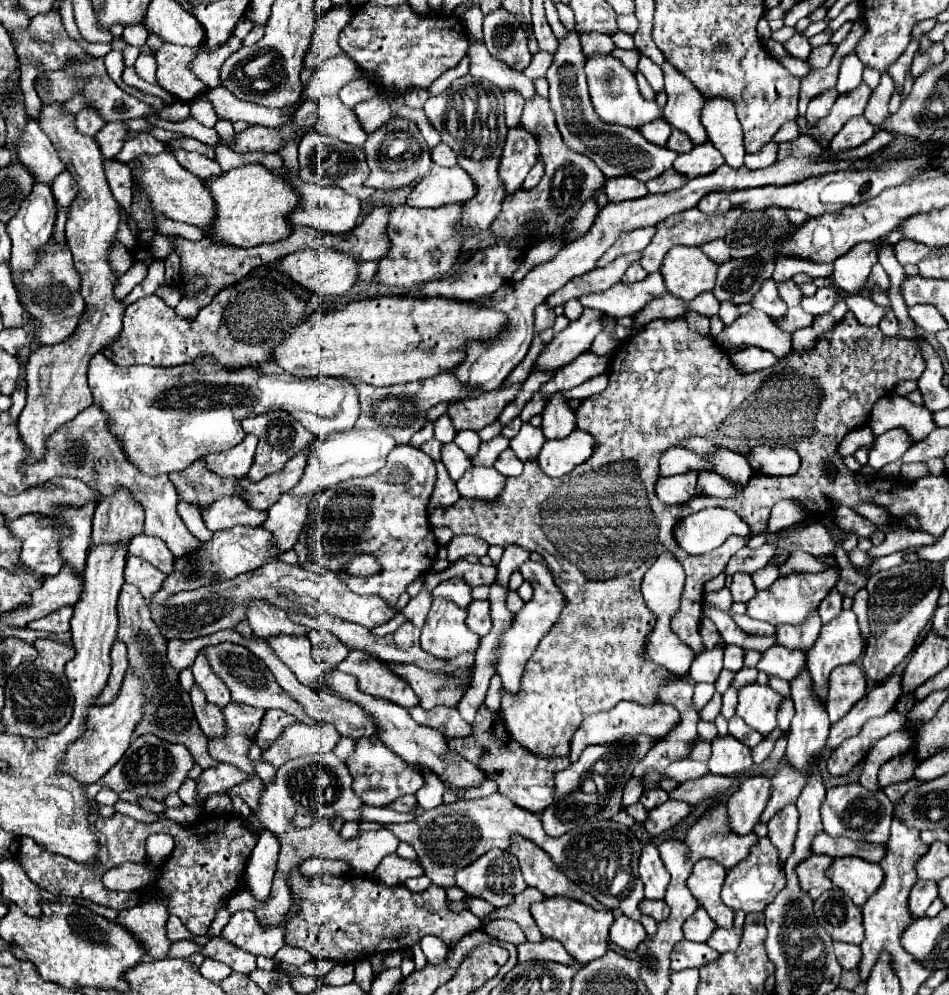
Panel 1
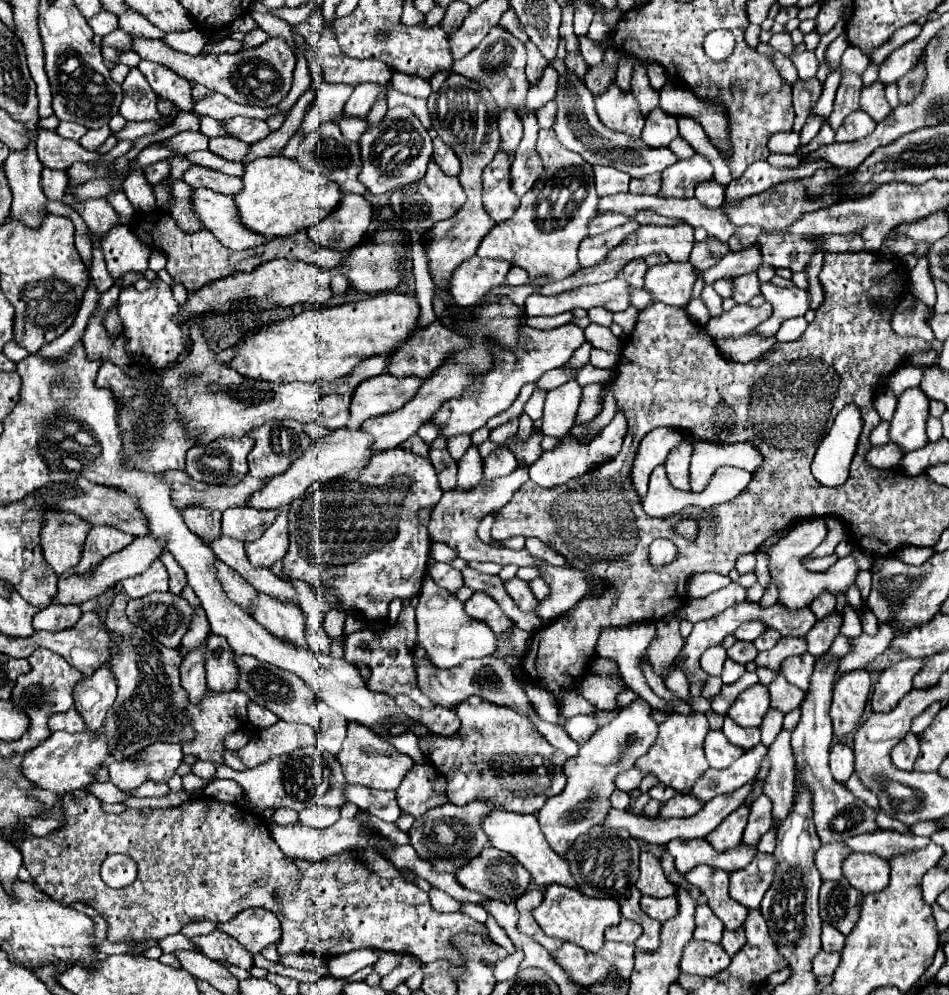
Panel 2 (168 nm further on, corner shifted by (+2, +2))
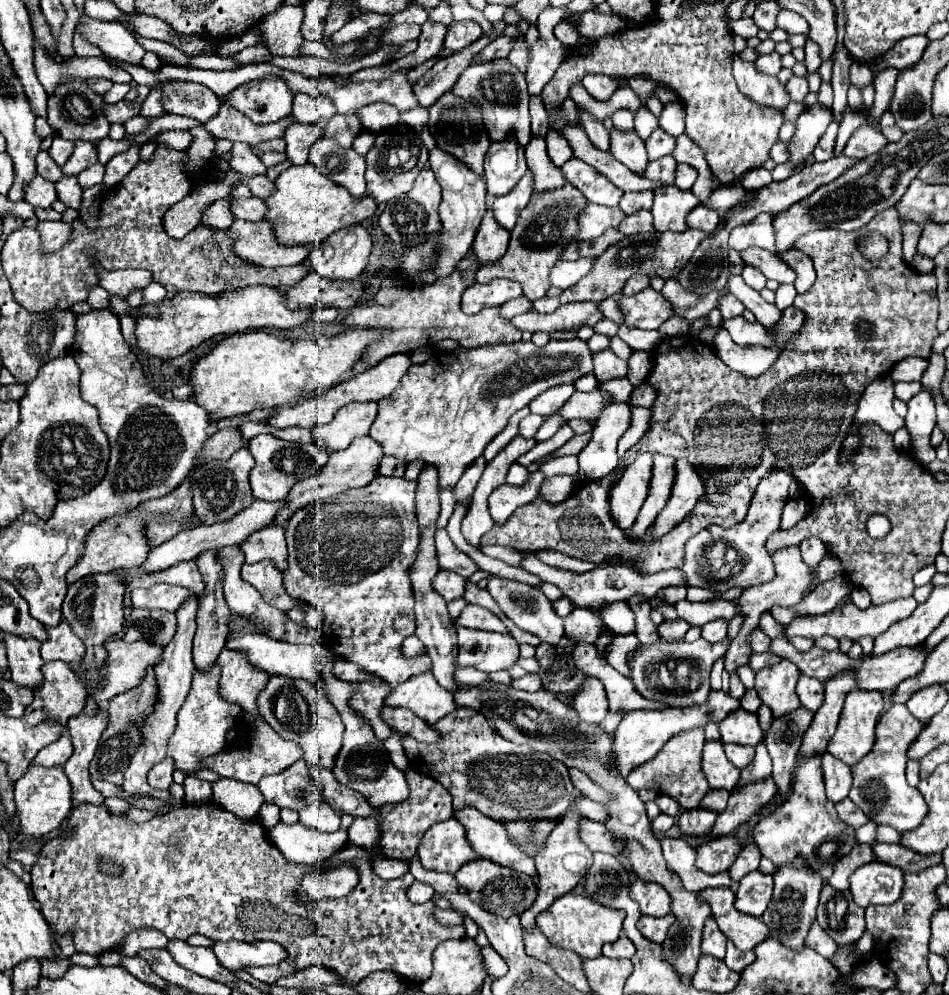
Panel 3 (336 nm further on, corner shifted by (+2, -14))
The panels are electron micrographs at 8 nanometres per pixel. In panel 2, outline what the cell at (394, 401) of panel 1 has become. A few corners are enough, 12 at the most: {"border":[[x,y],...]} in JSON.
{"border":[[393,374],[363,380],[347,428],[403,408],[423,380]]}

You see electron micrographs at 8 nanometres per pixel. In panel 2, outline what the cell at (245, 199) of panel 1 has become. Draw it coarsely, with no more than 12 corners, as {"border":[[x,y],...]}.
{"border":[[283,156],[245,164],[241,224],[291,236],[331,214],[339,188]]}

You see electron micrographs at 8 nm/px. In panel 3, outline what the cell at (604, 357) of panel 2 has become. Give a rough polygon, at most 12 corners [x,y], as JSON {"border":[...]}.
{"border":[[593,374],[575,382],[575,390],[590,392],[599,386]]}

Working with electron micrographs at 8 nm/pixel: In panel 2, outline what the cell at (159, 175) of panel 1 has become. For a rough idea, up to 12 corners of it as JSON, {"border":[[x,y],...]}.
{"border":[[193,188],[201,226],[231,250],[267,242],[239,224],[231,196]]}

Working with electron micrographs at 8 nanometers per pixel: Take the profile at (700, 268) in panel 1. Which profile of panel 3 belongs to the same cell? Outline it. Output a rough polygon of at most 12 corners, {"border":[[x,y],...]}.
{"border":[[653,288],[617,302],[623,324],[657,330],[673,316],[671,304]]}

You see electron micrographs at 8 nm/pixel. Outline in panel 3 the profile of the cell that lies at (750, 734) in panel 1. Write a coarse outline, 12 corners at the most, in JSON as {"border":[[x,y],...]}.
{"border":[[725,744],[727,758],[739,768],[753,760],[755,748]]}

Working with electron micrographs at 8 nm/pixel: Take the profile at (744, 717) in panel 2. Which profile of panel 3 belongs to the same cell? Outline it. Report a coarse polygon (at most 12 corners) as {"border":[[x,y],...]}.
{"border":[[743,708],[721,724],[723,744],[755,746],[763,740],[757,716]]}

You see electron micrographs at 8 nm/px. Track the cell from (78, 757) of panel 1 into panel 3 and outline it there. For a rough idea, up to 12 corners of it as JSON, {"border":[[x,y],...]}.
{"border":[[35,768],[15,784],[21,832],[43,838],[71,810],[63,768]]}

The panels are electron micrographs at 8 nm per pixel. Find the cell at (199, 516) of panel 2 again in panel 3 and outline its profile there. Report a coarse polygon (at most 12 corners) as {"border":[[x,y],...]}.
{"border":[[215,552],[195,558],[205,582],[193,640],[195,668],[207,670],[225,646],[231,610]]}

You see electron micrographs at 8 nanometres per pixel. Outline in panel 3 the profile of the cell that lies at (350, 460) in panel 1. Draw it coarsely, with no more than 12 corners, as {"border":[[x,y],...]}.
{"border":[[255,500],[229,522],[181,530],[153,548],[147,572],[231,544],[269,526],[285,502]]}

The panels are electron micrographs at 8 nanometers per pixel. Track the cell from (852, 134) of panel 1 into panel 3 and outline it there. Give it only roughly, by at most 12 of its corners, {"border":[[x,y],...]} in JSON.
{"border":[[863,126],[843,154],[863,158],[879,152],[887,140],[877,128]]}

